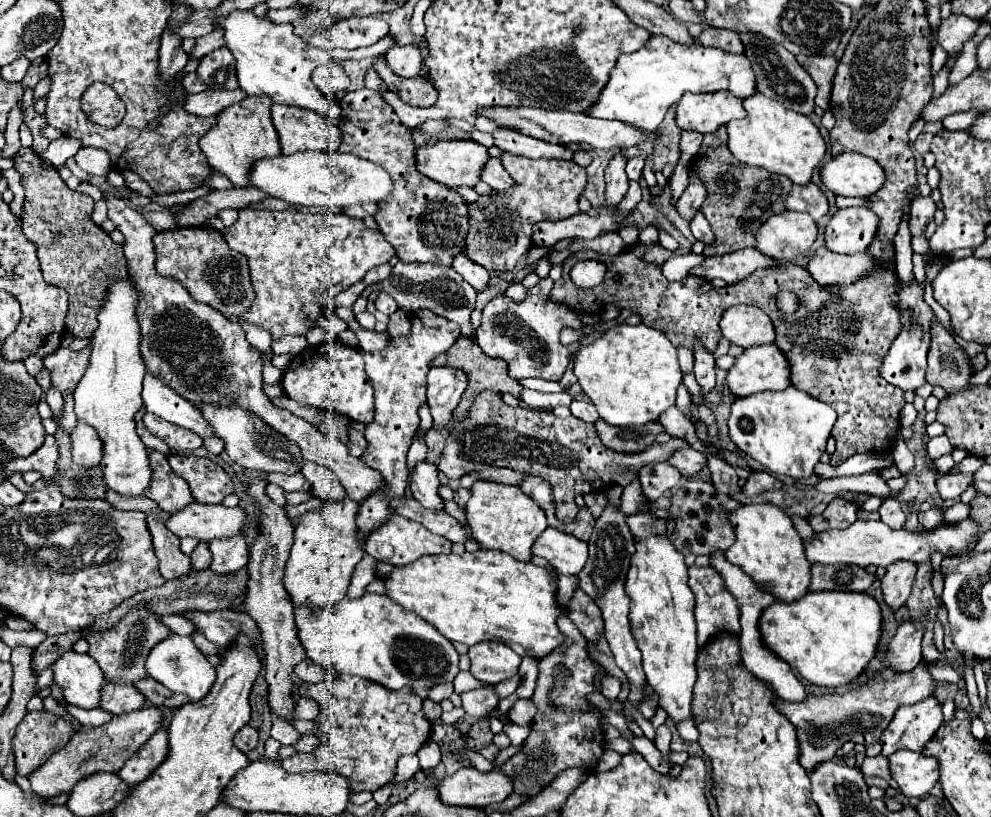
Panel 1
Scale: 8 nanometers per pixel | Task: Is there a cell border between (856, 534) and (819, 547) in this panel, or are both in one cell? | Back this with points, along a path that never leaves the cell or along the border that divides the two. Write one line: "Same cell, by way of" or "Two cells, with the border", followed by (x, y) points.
Same cell, by way of (819, 548)

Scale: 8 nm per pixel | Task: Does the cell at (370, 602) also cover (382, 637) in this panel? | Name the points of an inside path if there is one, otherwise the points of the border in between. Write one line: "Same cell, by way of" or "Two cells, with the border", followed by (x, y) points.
Same cell, by way of (377, 629)

